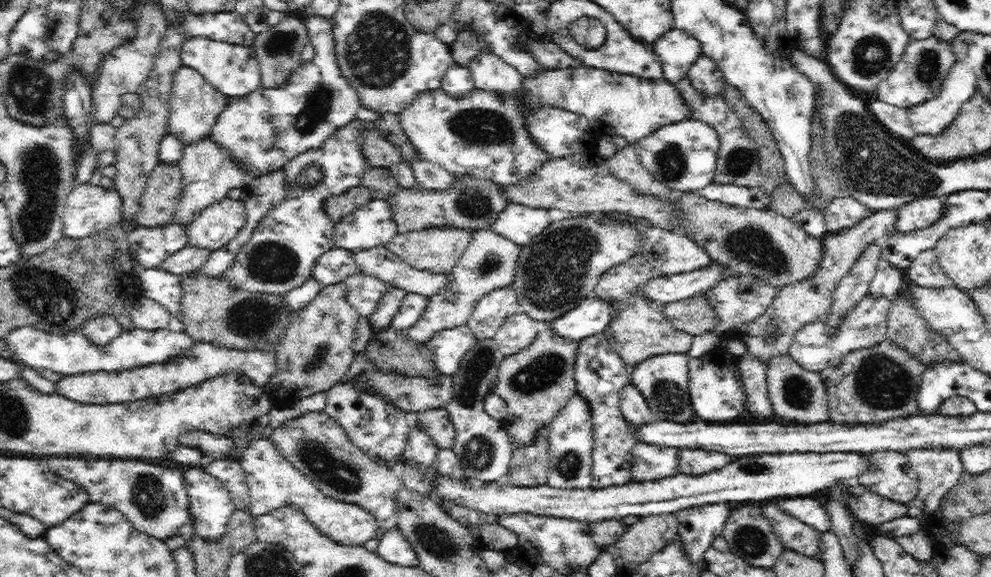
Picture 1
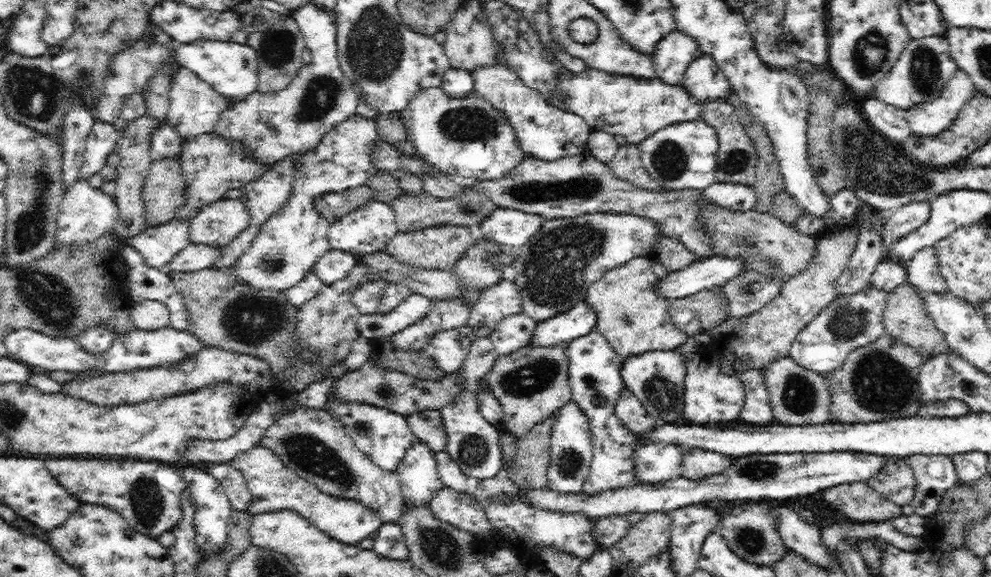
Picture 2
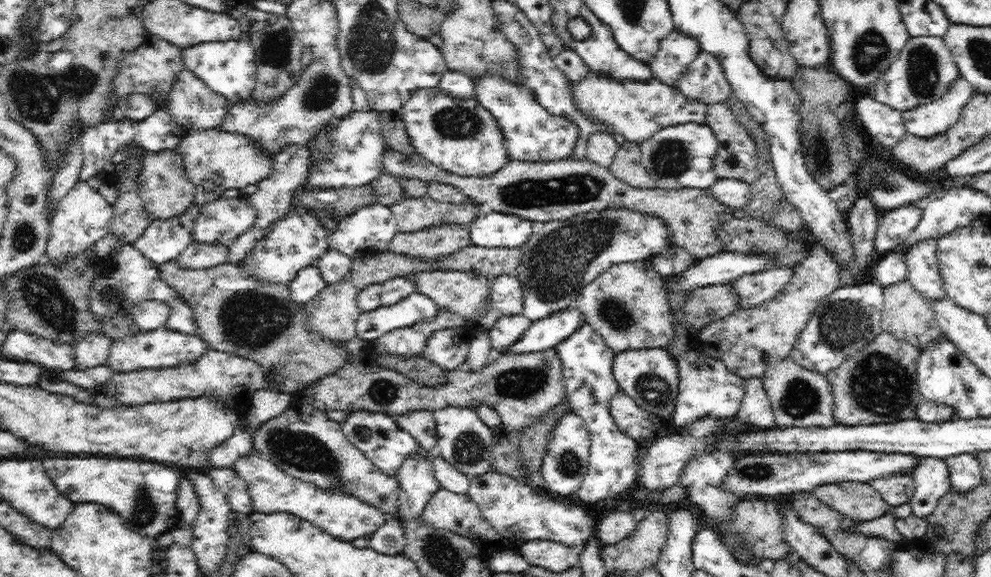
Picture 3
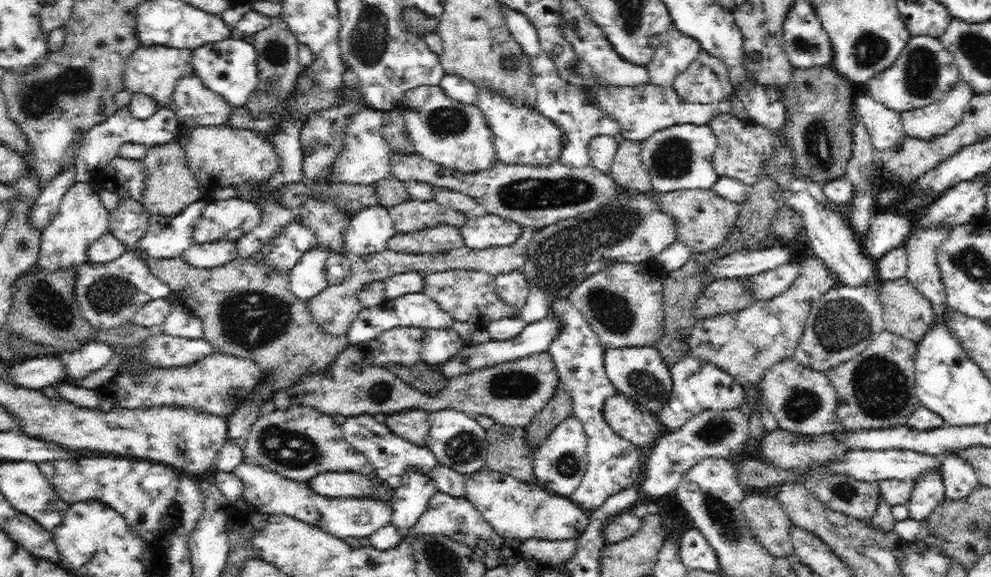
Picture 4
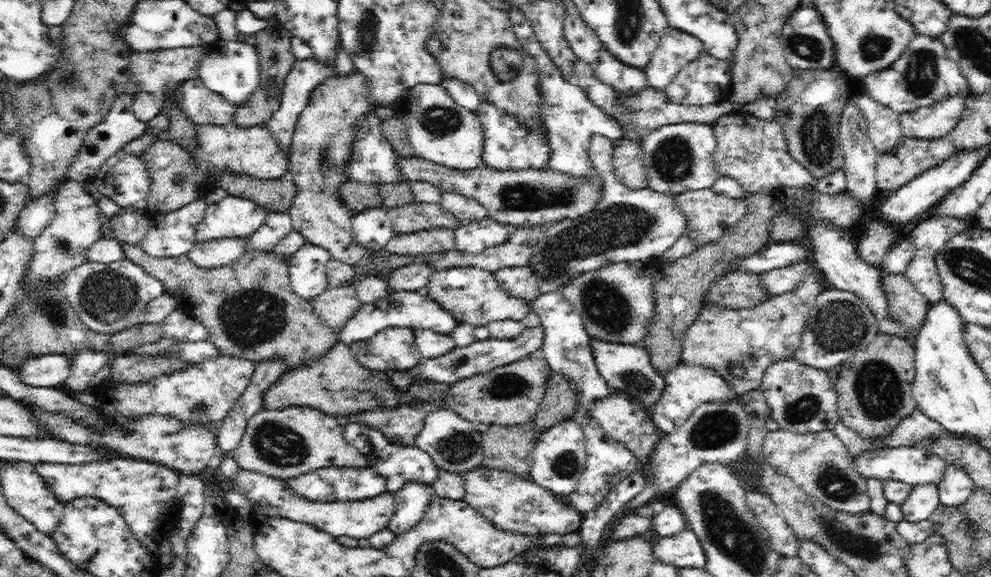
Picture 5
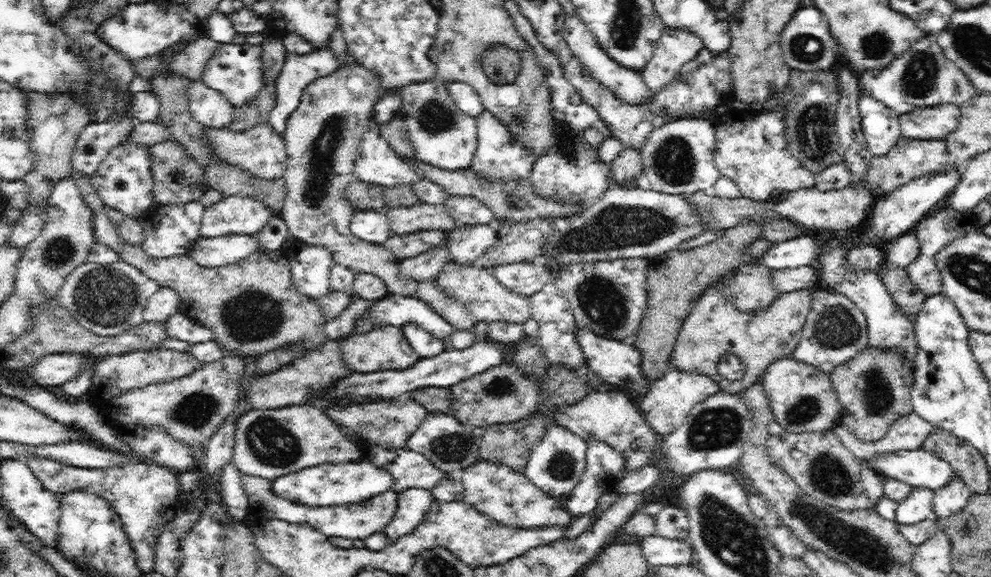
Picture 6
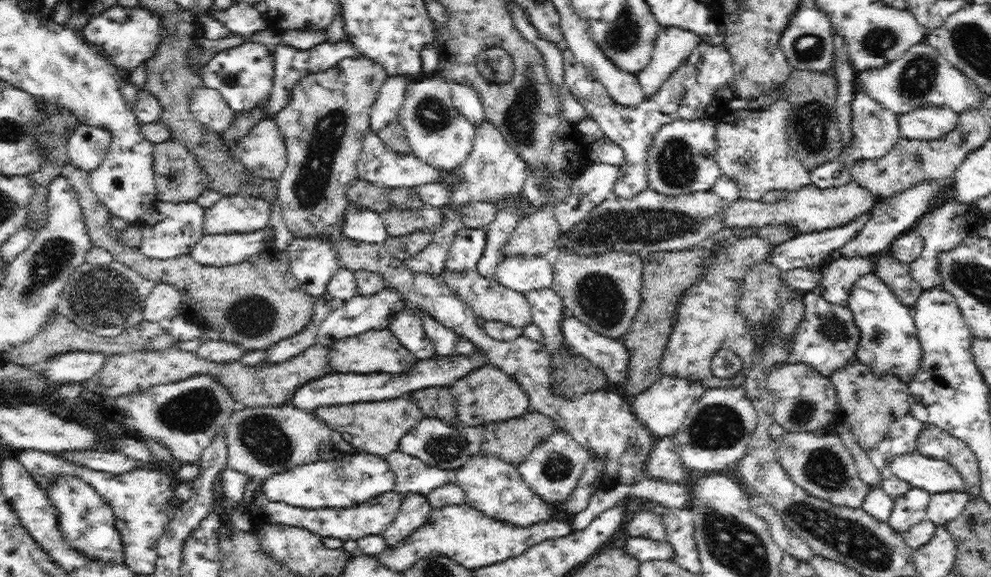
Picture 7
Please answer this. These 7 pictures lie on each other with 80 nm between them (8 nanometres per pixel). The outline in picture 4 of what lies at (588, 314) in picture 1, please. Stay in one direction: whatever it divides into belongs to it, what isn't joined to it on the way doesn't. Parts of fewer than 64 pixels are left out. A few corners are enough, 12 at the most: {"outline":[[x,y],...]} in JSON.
{"outline":[[559,320],[527,324],[512,340],[476,346],[436,371],[446,379],[547,352]]}

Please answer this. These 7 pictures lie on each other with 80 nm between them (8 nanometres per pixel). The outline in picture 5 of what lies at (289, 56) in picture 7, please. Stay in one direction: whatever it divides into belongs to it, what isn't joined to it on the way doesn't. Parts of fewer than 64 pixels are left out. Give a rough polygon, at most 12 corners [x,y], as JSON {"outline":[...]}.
{"outline":[[296,59],[264,124],[288,160],[299,114],[334,68]]}

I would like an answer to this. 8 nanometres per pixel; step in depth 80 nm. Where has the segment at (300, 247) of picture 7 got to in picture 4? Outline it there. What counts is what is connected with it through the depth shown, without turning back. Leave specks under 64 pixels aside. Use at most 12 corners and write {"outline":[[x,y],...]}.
{"outline":[[312,249],[292,270],[290,291],[310,301],[329,283],[324,257],[328,250]]}

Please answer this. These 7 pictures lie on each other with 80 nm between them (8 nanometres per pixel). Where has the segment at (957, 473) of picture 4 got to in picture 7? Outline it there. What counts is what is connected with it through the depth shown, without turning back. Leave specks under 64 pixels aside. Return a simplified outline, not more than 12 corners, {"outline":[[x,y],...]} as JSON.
{"outline":[[966,490],[931,495],[928,521],[955,520],[972,498]]}

